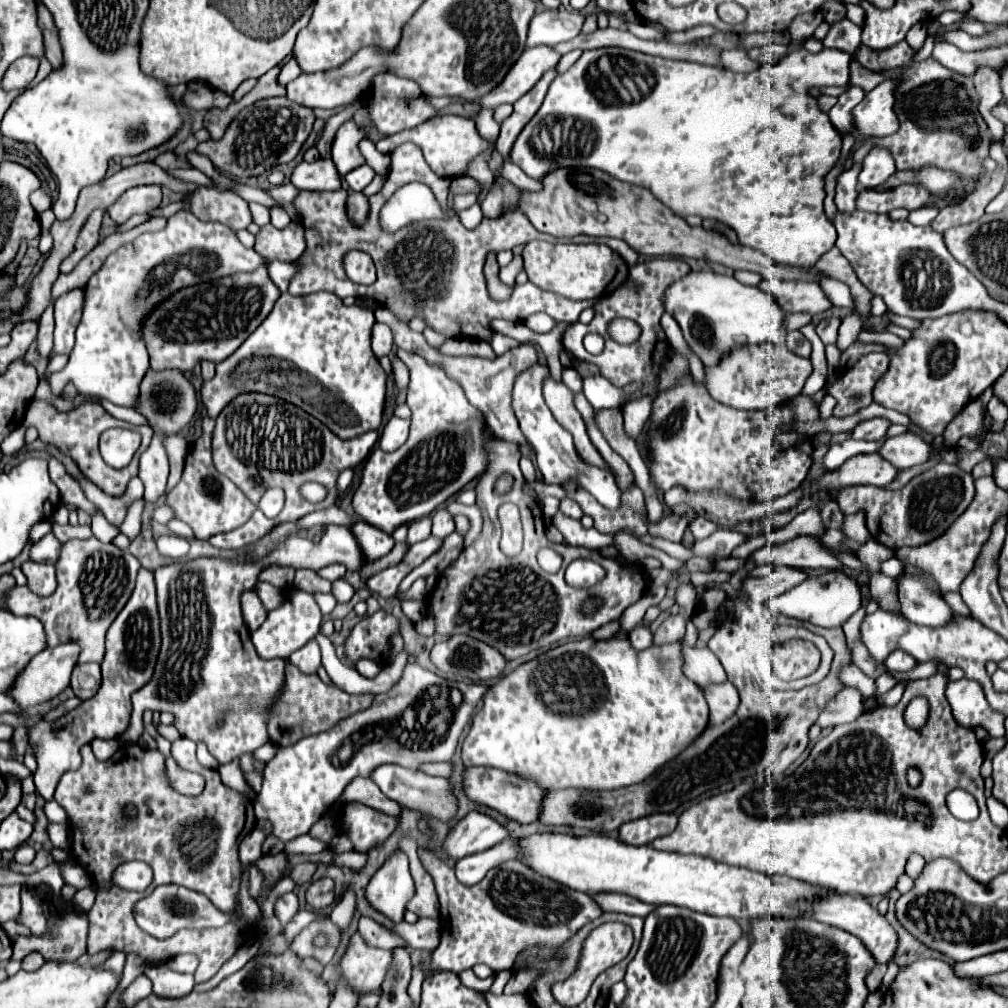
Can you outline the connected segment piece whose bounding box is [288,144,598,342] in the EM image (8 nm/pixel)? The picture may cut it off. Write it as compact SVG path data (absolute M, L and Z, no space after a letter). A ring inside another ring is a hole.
M402 144L392 152L392 170L388 172L382 190L368 198L370 216L366 224L362 224L360 228L354 226L346 216L346 198L348 198L346 190L336 190L336 192L300 190L292 204L304 226L306 250L298 258L298 262L302 262L302 270L298 270L298 274L294 274L294 278L290 280L288 292L292 296L306 296L312 292L326 290L336 294L338 298L368 296L374 298L380 306L386 306L390 312L398 314L402 322L410 322L410 312L412 314L420 312L426 326L438 330L446 338L474 336L484 342L490 342L490 334L494 334L490 322L496 318L516 322L524 321L530 314L546 312L556 322L562 320L576 322L584 308L590 308L598 302L598 300L582 300L582 302L568 300L564 296L540 290L530 281L522 286L516 284L510 300L504 302L492 300L488 296L486 278L482 272L488 252L512 250L514 246L528 244L530 240L536 238L550 242L560 242L560 240L550 234L536 232L530 220L526 218L526 214L522 214L520 210L506 212L498 218L484 218L478 228L468 230L460 222L458 214L454 214L446 202L448 186L450 178L436 176L426 164L422 150L418 150L418 146ZM408 182L428 184L434 196L438 198L438 202L446 206L446 218L430 222L414 222L414 226L406 226L396 234L386 234L382 226L378 226L380 210L388 202L388 198ZM348 250L366 250L372 256L378 270L378 280L374 284L360 286L346 278L340 260Z

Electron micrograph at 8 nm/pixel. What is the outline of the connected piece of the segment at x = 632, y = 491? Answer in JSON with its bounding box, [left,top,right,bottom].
[562,484,648,536]

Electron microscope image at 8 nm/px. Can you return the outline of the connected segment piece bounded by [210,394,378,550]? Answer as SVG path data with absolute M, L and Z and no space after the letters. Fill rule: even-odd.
M240 394L216 418L216 428L212 436L214 468L226 478L230 478L254 504L258 504L262 494L272 486L284 490L286 502L284 510L276 518L268 520L262 514L262 510L256 510L244 526L226 534L212 536L210 544L214 544L216 548L238 550L240 546L246 546L266 536L270 532L270 526L278 526L288 520L298 520L310 512L330 508L332 504L336 504L334 486L338 474L366 460L376 440L378 440L376 430L350 440L340 440L314 416L306 414L304 410L298 410L288 402L282 402L280 398L274 398L270 394ZM234 414L236 414L236 428L234 428ZM304 482L324 484L328 492L326 498L318 504L312 504L306 498L302 498L300 484Z

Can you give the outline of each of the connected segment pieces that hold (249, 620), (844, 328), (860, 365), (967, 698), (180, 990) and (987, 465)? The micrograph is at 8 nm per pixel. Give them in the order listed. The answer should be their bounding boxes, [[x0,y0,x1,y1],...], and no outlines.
[[240,590,266,630],[836,314,862,350],[828,352,888,418],[946,678,1004,738],[144,964,194,998],[972,458,994,478]]

